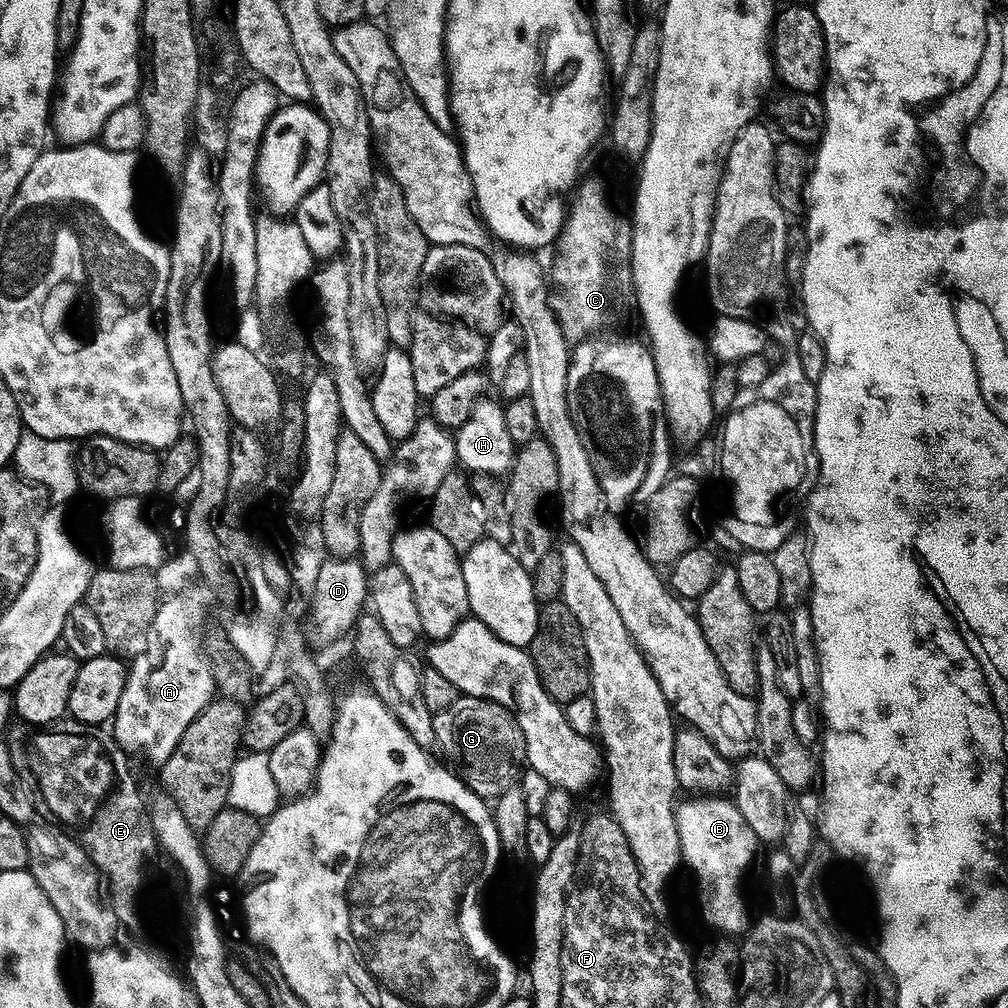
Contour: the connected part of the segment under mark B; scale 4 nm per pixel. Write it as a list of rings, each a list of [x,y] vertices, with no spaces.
[[[706,796],[688,799],[684,803],[681,801],[675,809],[681,857],[685,865],[691,867],[694,876],[702,874],[712,882],[712,886],[730,890],[734,884],[734,864],[744,864],[750,868],[755,863],[757,850],[760,850],[759,840],[731,799]]]

